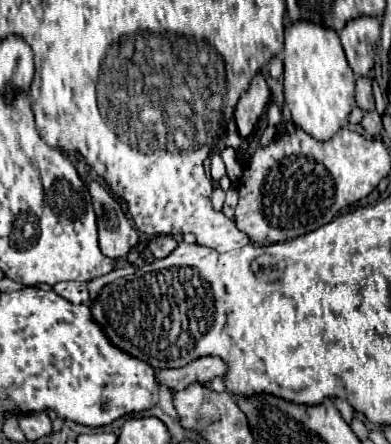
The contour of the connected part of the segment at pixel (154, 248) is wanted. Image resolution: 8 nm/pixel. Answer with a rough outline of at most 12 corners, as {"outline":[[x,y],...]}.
{"outline":[[170,235],[152,237],[148,249],[156,259],[170,255],[176,239]]}

